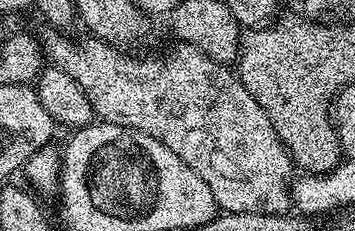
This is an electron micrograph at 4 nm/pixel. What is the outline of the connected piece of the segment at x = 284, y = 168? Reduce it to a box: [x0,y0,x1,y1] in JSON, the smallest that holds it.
[42,28,294,214]

